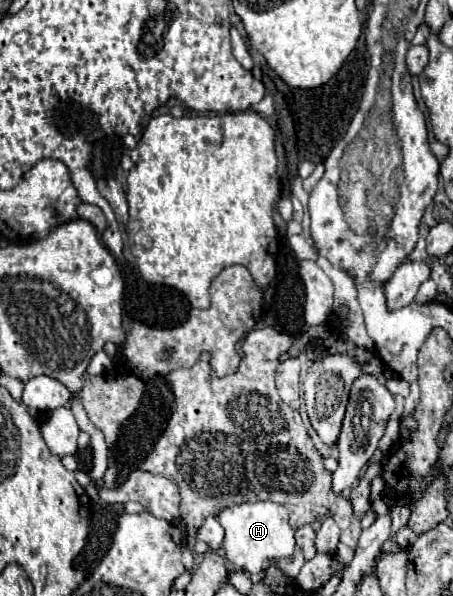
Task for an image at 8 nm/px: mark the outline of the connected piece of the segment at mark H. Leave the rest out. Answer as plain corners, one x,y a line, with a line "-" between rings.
244,502
232,508
226,508
220,516
218,522
226,530
224,538
224,552
226,560
234,568
242,568
246,572
262,574
268,570
268,566
276,566
288,574
288,578
296,578
304,564
304,556
296,548
294,542
294,530
288,524
288,512
284,506
276,502

